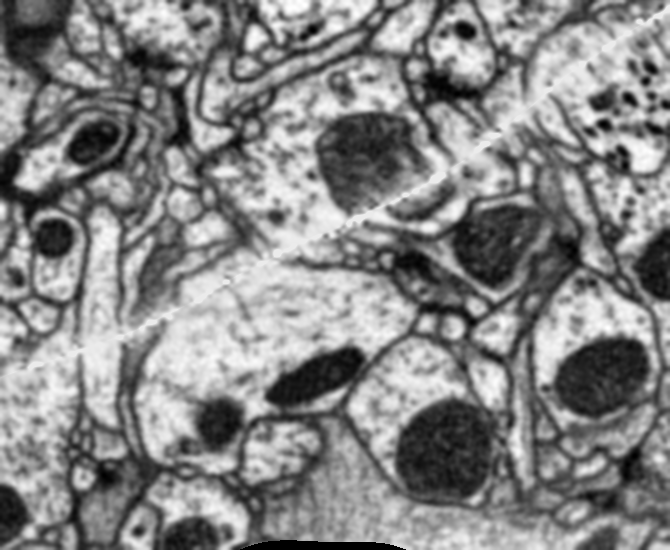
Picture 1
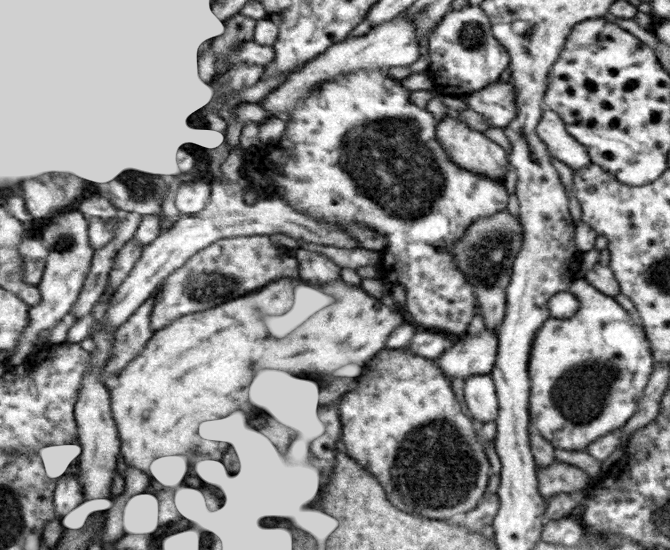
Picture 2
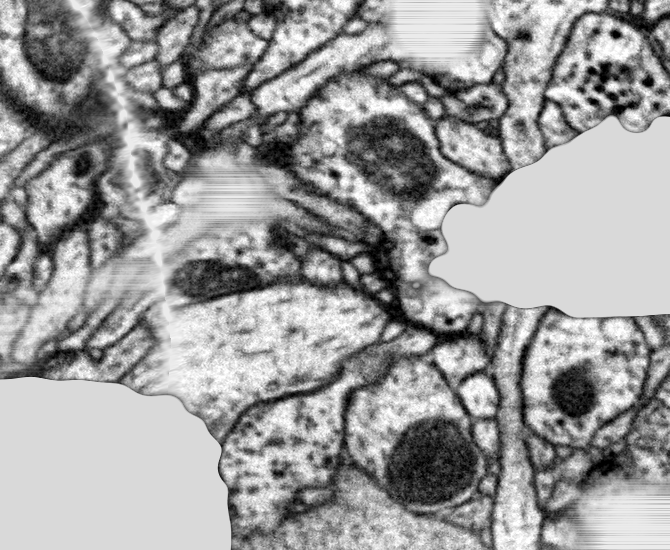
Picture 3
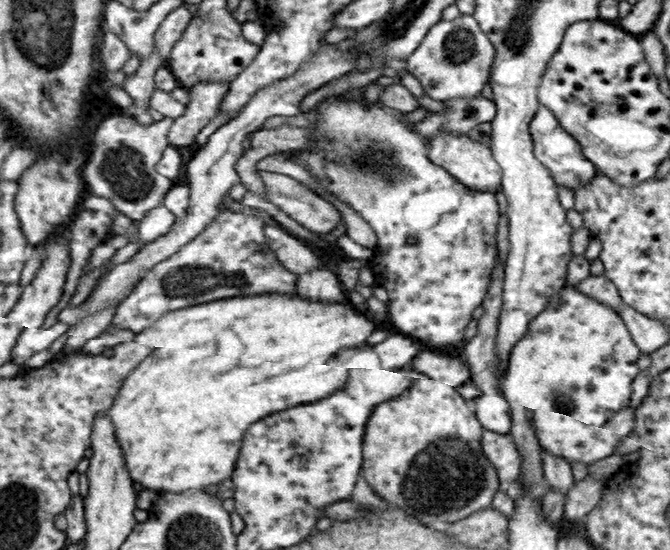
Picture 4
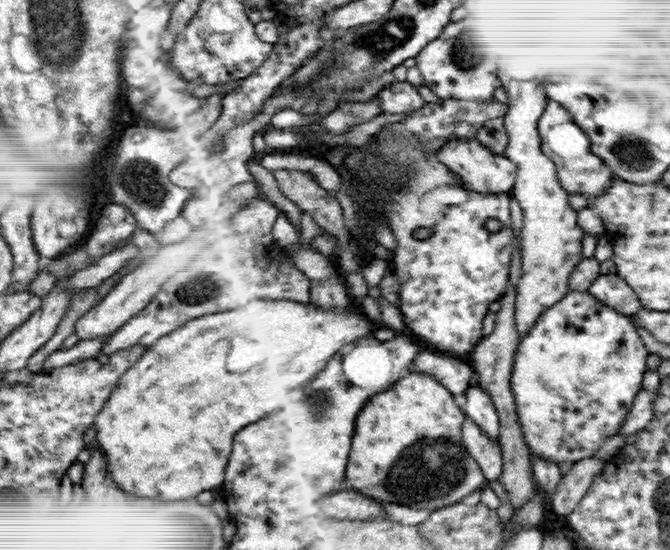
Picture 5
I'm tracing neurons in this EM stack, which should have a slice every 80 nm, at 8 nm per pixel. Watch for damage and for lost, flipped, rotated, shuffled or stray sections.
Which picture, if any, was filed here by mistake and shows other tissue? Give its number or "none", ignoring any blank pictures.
none

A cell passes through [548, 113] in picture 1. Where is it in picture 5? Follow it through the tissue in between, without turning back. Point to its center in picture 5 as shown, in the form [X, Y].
[580, 172]

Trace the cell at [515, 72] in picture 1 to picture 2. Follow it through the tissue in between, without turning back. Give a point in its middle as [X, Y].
[497, 102]

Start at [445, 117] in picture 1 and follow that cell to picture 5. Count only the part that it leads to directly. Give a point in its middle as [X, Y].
[477, 169]

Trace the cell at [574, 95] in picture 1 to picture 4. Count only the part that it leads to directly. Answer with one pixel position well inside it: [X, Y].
[599, 87]

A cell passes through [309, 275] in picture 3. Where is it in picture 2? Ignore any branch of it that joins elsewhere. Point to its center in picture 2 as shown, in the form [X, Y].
[315, 268]

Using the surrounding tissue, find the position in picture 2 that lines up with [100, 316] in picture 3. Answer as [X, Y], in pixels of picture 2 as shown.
[98, 308]

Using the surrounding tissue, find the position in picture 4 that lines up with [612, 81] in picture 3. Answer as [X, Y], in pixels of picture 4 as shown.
[602, 86]

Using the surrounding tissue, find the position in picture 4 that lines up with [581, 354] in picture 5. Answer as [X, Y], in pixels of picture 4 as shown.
[571, 357]

